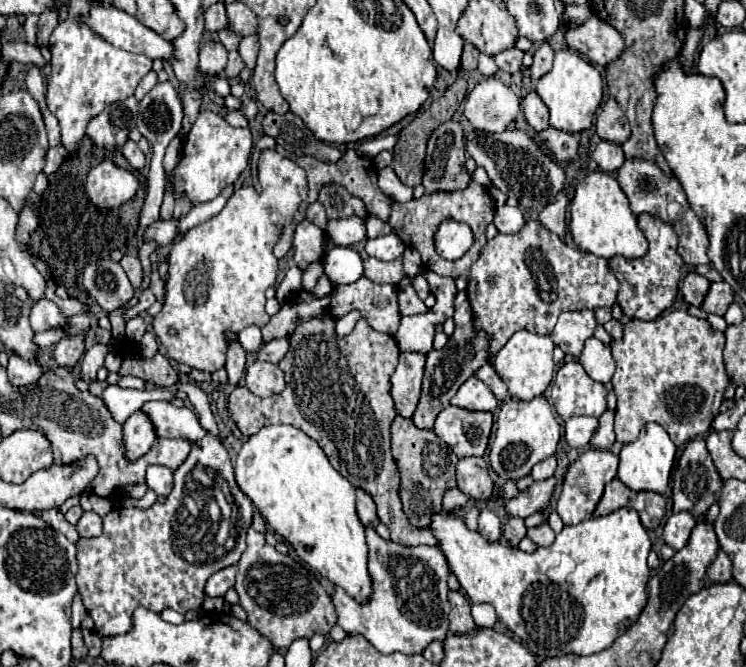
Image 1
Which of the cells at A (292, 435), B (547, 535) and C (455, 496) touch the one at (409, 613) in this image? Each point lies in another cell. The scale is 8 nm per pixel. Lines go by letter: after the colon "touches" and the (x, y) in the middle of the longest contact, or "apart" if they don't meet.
A: touches (368, 573)
B: apart
C: apart

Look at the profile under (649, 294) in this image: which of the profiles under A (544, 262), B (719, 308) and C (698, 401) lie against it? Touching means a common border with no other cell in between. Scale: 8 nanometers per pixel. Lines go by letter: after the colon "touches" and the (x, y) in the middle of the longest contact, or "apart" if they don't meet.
A: touches (615, 278)
B: apart
C: touches (646, 320)

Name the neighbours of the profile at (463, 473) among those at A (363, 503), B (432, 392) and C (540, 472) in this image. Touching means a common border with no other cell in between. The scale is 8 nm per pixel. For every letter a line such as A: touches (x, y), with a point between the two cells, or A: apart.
A: apart
B: apart
C: apart

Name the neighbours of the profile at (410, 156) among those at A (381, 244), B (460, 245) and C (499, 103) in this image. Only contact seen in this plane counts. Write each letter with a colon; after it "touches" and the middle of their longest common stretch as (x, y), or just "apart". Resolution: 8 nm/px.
A: apart
B: apart
C: touches (465, 95)

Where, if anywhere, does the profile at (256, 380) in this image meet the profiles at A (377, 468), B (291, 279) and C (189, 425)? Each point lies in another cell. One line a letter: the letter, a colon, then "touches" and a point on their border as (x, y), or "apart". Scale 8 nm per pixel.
A: touches (272, 394)
B: apart
C: apart

